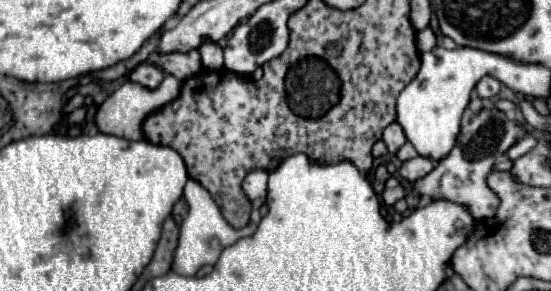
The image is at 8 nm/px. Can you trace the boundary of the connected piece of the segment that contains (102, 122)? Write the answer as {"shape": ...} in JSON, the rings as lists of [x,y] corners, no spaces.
{"shape":[[[165,76],[165,80],[161,82],[159,88],[155,90],[147,90],[141,84],[135,84],[131,80],[127,80],[119,90],[115,90],[97,110],[97,126],[101,132],[105,134],[113,134],[125,140],[145,140],[143,136],[143,120],[147,116],[151,116],[153,112],[157,112],[159,108],[167,106],[169,102],[173,102],[181,92],[181,80],[177,80],[175,76]]]}

